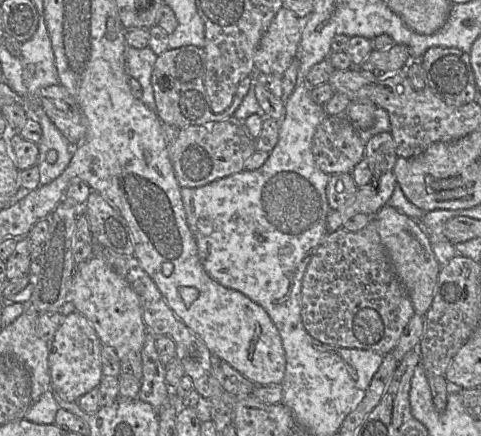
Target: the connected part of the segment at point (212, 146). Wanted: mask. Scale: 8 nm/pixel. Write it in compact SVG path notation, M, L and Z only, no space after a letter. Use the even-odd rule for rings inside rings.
M234 116L213 124L182 128L177 139L169 143L168 147L169 158L181 188L201 187L217 179L238 173L245 169L246 162L256 151L255 139L248 133L244 121L240 121Z

